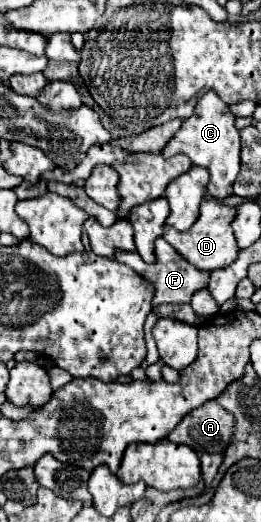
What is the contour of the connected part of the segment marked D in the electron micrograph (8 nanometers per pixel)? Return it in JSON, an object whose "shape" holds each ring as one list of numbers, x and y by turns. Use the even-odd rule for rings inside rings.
{"shape":[[208,198,204,200,204,204,201,204,198,220,192,224,192,230,178,232,172,226,164,224,162,238,168,244,172,244,178,250,178,254,182,254,182,258,192,266,196,266,198,270,208,270,208,272,218,270,218,268,230,266,230,262,234,262,234,258,238,258,238,252,240,252,236,236,230,228,232,218,234,218,232,206,222,206,222,204,216,204,212,198]]}

